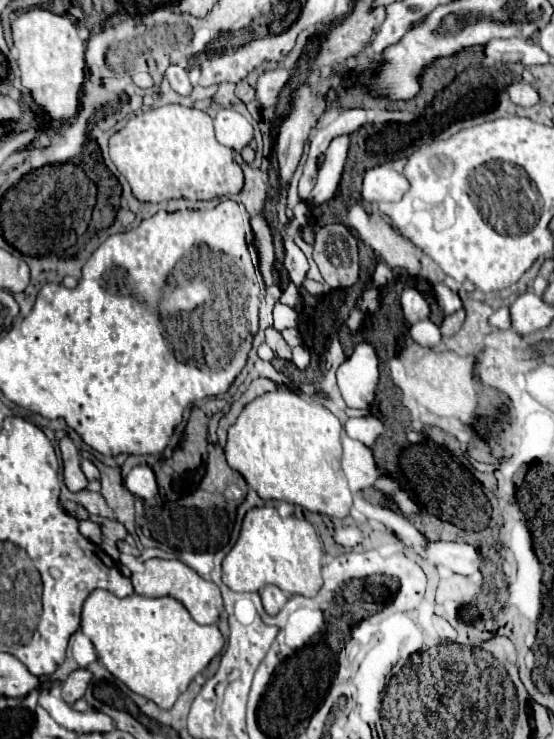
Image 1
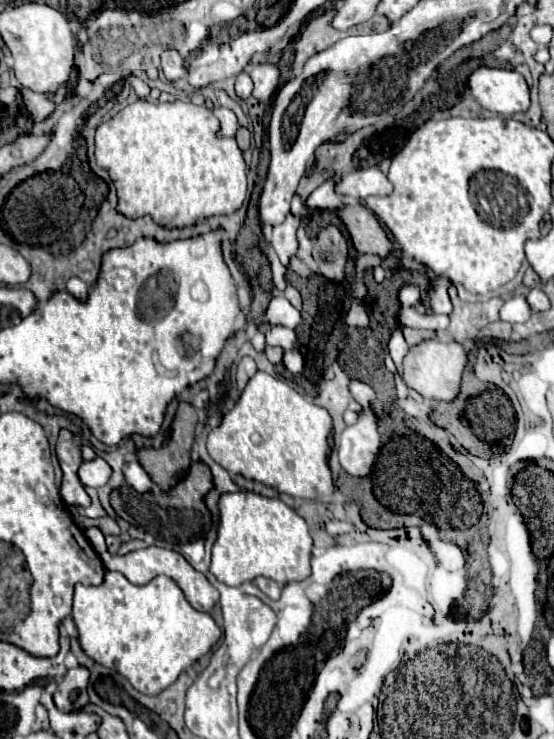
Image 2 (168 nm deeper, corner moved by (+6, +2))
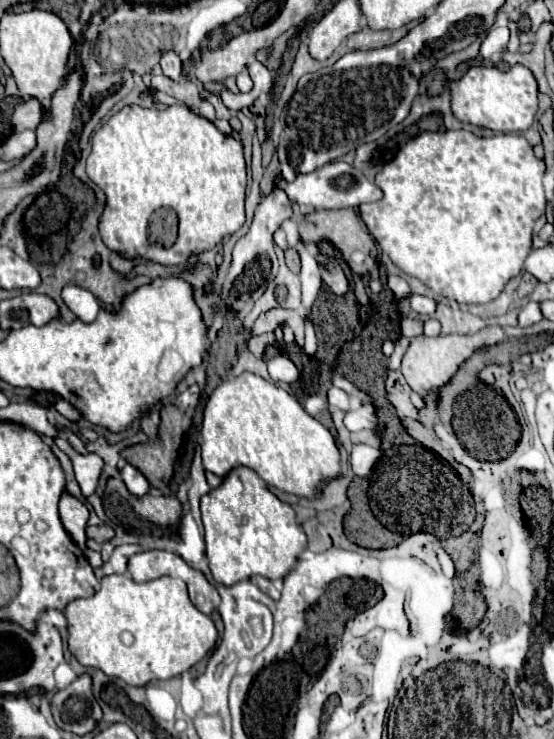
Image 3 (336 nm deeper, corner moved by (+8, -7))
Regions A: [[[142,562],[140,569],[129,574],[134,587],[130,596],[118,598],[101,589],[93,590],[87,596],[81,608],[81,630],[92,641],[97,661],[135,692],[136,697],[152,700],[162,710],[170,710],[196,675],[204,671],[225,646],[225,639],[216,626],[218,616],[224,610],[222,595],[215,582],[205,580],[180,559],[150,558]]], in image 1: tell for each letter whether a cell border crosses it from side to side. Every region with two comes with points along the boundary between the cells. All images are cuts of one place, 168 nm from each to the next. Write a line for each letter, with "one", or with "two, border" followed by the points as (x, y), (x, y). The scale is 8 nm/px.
A: two, border (134, 593), (148, 597), (170, 594), (183, 605), (196, 621), (202, 624), (215, 624)

